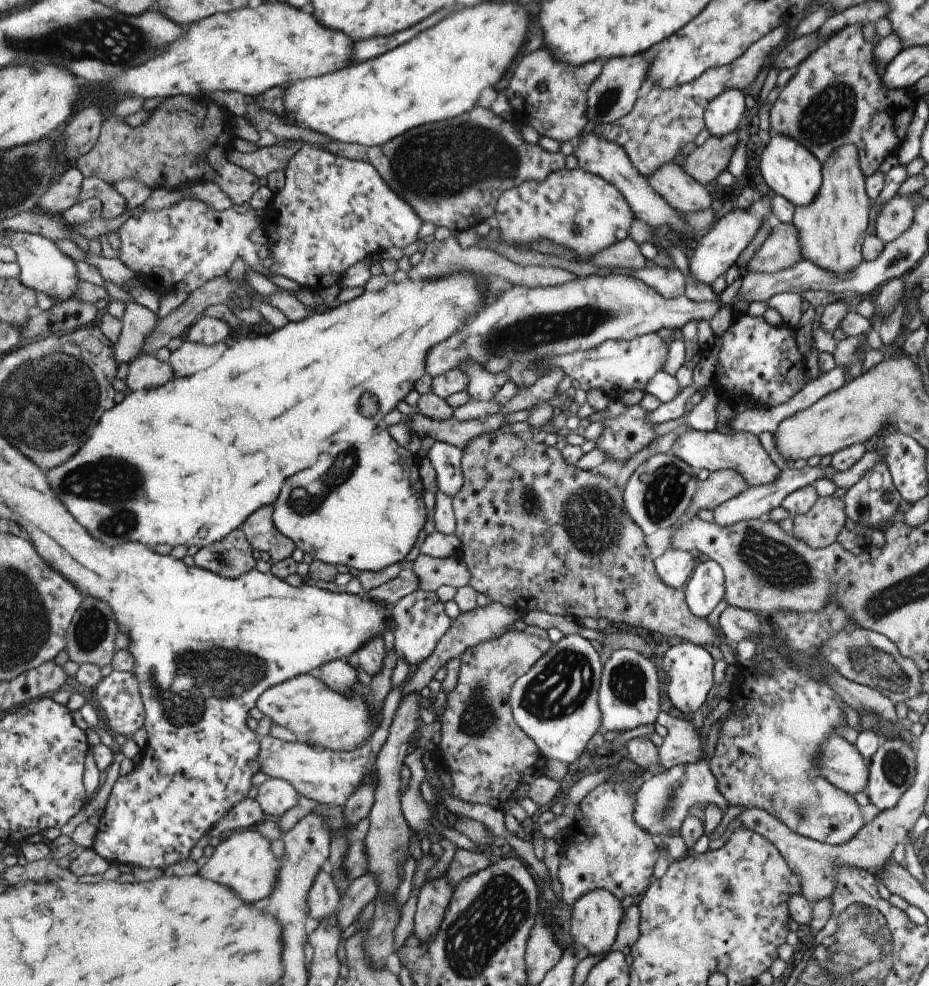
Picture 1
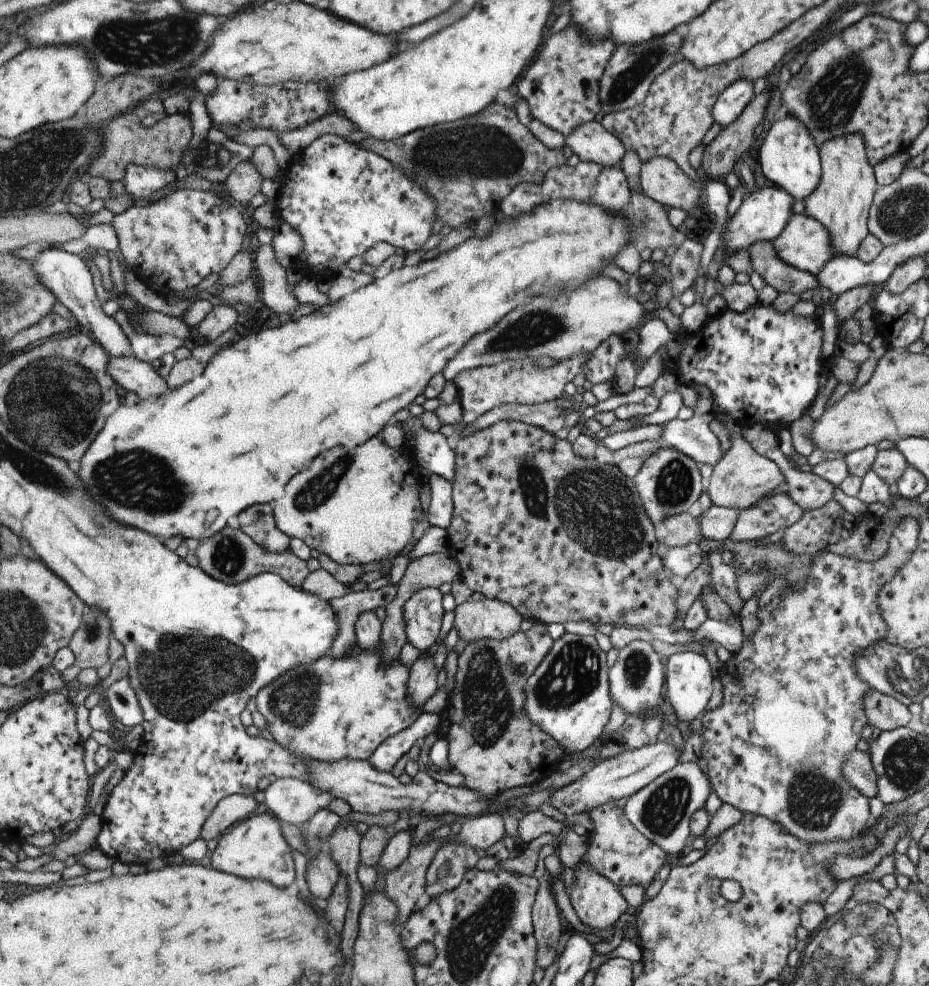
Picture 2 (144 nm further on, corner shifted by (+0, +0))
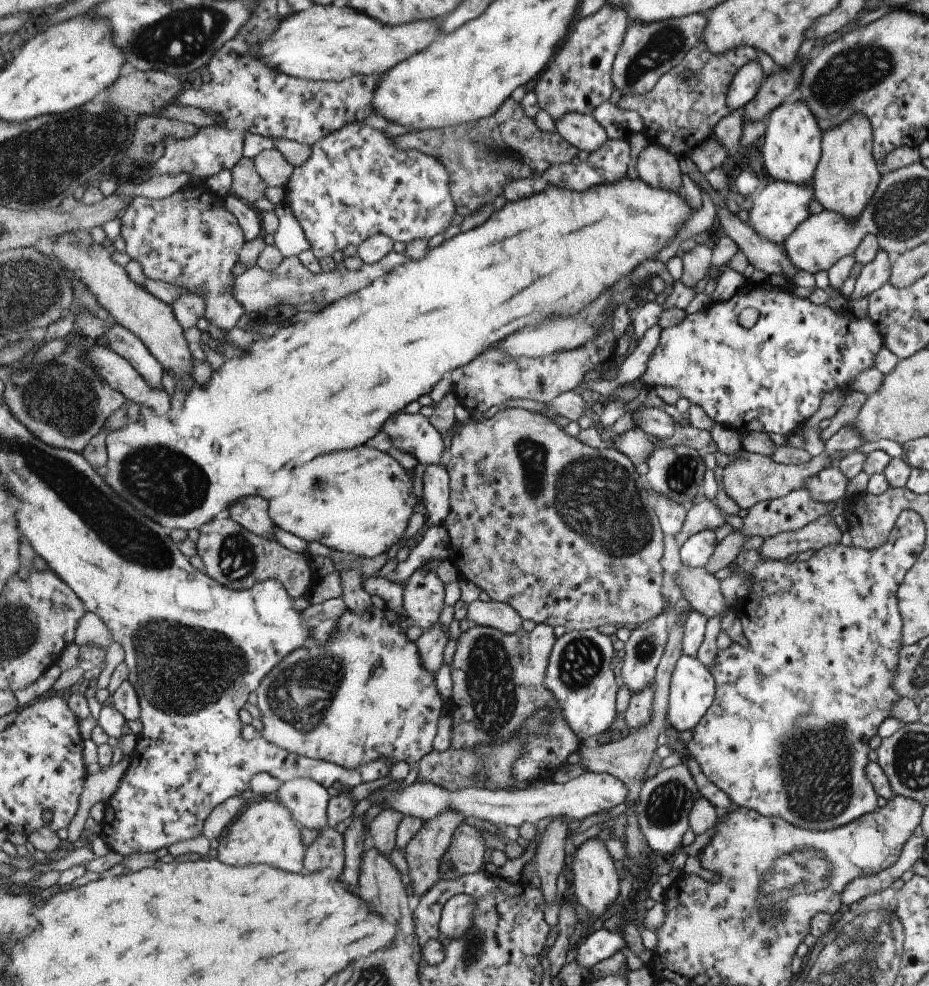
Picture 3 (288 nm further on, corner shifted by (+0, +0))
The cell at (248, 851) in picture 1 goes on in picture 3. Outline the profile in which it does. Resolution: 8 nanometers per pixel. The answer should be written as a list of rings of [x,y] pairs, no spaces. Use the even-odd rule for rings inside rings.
[[[271,796],[263,798],[261,802],[251,802],[249,808],[239,816],[239,820],[219,838],[219,844],[221,846],[217,848],[217,852],[225,864],[269,864],[293,874],[307,872],[307,846],[303,844],[301,826],[293,818],[293,812],[283,802]]]

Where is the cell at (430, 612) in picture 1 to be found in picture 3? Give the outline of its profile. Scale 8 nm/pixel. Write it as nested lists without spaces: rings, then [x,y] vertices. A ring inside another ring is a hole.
[[[419,568],[405,584],[407,616],[425,632],[431,630],[433,626],[437,626],[439,612],[445,606],[445,582],[435,570]]]

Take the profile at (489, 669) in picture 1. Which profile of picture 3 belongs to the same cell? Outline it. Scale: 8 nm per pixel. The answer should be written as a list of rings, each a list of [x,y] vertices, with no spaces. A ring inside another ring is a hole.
[[[537,624],[533,632],[519,630],[517,634],[505,634],[499,628],[475,626],[469,628],[457,640],[453,658],[453,698],[449,712],[453,714],[453,748],[475,750],[485,744],[503,744],[513,738],[529,742],[525,756],[515,766],[515,776],[525,782],[557,780],[567,758],[579,748],[579,738],[567,726],[563,712],[555,706],[555,694],[545,684],[551,656],[553,656],[553,628],[549,624]],[[537,710],[553,710],[553,730],[547,736],[525,736],[525,722]]]

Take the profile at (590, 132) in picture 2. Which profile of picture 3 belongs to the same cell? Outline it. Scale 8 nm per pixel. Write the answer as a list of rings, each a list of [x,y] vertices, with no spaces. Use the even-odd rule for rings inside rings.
[[[569,112],[555,122],[555,132],[559,132],[569,144],[579,146],[579,150],[587,150],[589,154],[599,150],[609,140],[607,132],[595,122],[591,114]]]

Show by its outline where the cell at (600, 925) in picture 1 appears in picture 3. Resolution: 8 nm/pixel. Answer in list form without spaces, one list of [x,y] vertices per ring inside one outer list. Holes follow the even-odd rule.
[[[597,838],[585,840],[575,850],[575,854],[569,858],[569,868],[571,868],[571,876],[573,876],[573,882],[571,882],[571,898],[573,898],[573,902],[587,908],[589,916],[593,914],[593,916],[601,918],[605,908],[617,900],[617,896],[619,896],[619,880],[621,880],[621,878],[617,878],[613,860],[607,854],[603,842],[597,840]]]

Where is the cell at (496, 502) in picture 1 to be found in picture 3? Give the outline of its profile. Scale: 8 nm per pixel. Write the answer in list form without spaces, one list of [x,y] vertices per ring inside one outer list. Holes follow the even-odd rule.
[[[501,408],[493,418],[489,420],[469,420],[463,422],[451,440],[451,462],[449,462],[449,474],[451,474],[451,502],[453,502],[453,514],[443,522],[449,528],[451,534],[451,556],[449,560],[459,570],[459,576],[471,580],[477,588],[485,590],[493,602],[513,604],[523,618],[533,620],[535,624],[549,624],[549,626],[563,626],[565,632],[571,630],[597,630],[601,624],[613,624],[613,626],[639,626],[645,620],[651,620],[663,612],[665,600],[659,594],[663,566],[661,566],[661,554],[663,554],[663,530],[659,526],[657,514],[655,514],[655,500],[649,494],[649,488],[645,484],[645,478],[641,478],[635,472],[633,462],[621,454],[615,448],[595,450],[577,438],[571,438],[559,428],[547,414],[531,412],[527,408]]]

